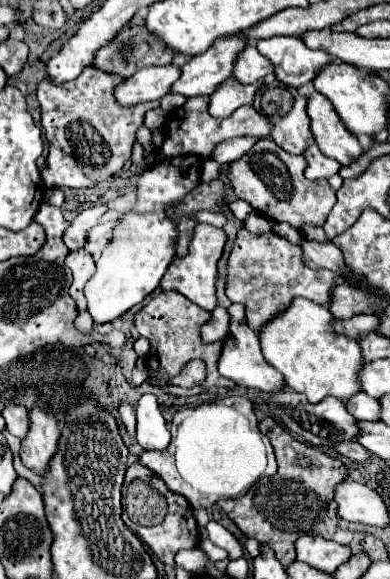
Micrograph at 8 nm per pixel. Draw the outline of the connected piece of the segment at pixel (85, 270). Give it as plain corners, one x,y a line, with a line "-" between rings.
79,250
79,252
71,252
65,260
65,264
73,270
73,284
71,284
71,298
75,300
79,310
87,310
87,300
83,296
83,288
89,282
89,278
95,274
95,262
91,258
89,252

